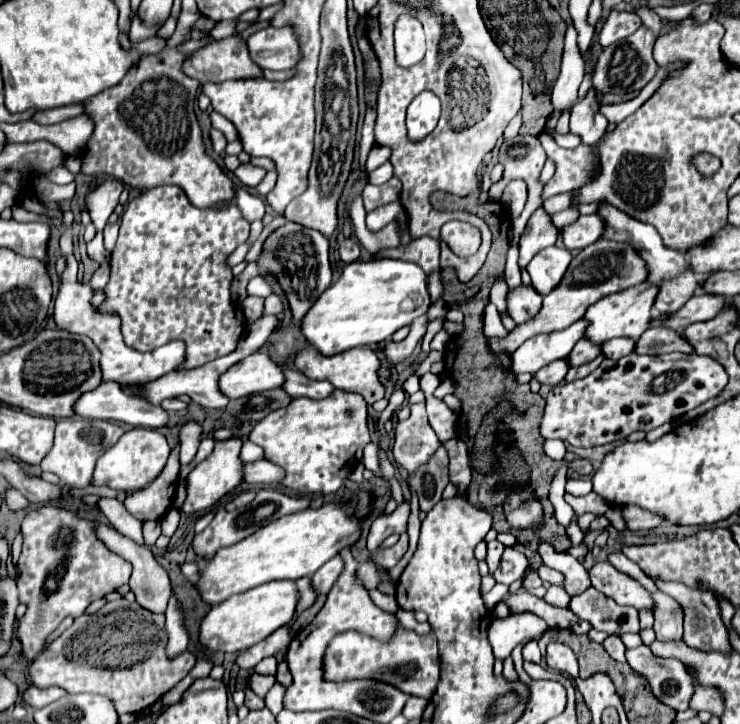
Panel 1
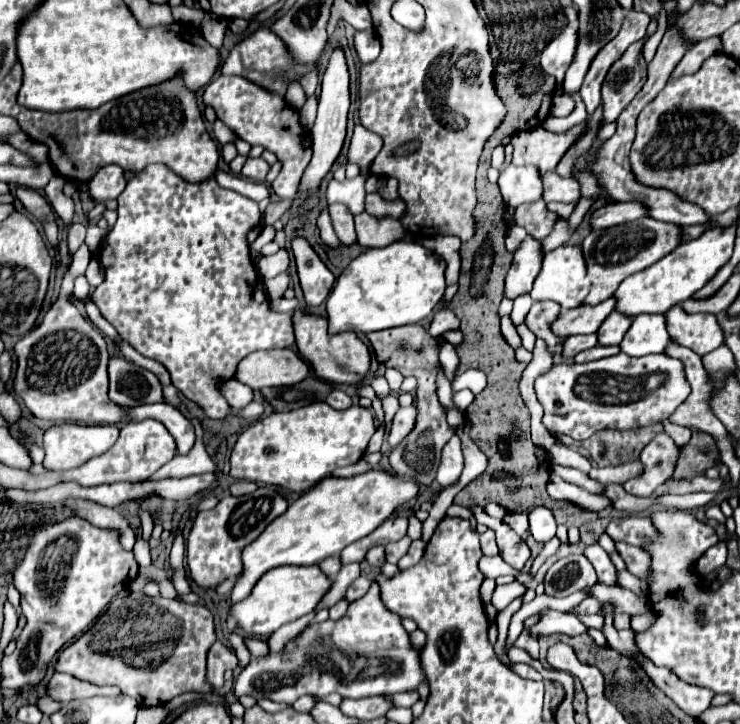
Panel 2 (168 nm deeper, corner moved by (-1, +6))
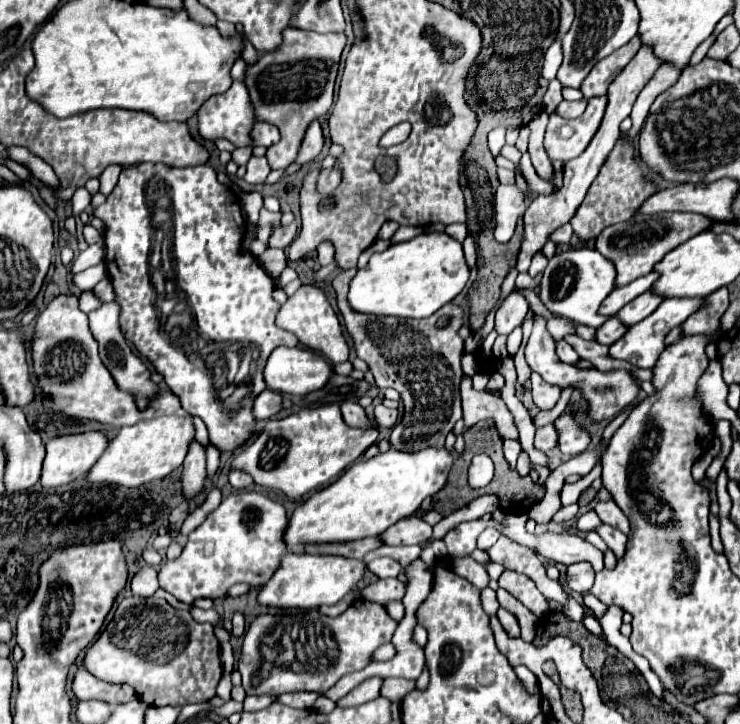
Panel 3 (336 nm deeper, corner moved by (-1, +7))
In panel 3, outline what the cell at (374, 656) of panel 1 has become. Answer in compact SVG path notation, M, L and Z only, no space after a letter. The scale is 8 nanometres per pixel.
M357 600L353 602L343 614L329 618L319 614L317 610L293 610L285 614L265 614L259 616L249 630L245 632L241 660L239 660L239 672L243 676L243 688L247 694L283 694L283 692L317 692L325 694L341 676L351 674L355 670L363 670L371 658L373 652L381 646L391 642L391 636L397 628L397 622L387 614L385 606L369 602L369 600Z

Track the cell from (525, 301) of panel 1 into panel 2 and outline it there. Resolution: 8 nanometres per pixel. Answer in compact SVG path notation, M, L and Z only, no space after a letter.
M535 301L531 305L531 311L527 313L527 327L537 335L541 337L549 347L555 347L555 345L563 345L565 339L555 339L555 333L551 331L551 323L561 315L561 307L553 301Z

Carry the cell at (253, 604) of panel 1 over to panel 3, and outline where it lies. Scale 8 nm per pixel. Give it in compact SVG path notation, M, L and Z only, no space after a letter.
M285 554L273 576L261 586L257 602L271 608L299 608L313 610L323 604L339 602L363 576L361 560L347 560L341 556L313 556L313 554Z

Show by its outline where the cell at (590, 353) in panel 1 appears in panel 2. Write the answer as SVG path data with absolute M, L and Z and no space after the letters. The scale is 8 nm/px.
M613 311L599 329L599 345L619 345L623 341L623 335L631 327L633 317L623 315L619 311Z

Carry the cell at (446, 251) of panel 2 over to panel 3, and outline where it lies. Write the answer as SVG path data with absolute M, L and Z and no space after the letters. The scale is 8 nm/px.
M455 223L445 228L445 234L449 234L451 238L455 238L457 242L463 242L467 238L467 224Z

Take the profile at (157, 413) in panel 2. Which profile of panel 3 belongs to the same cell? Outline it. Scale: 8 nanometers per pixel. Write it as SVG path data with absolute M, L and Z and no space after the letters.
M193 440L189 446L189 452L183 462L183 474L181 474L183 492L187 496L197 496L205 490L207 476L205 476L205 448Z

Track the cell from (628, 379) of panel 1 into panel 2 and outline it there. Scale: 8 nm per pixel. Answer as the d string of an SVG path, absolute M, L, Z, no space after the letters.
M625 353L591 363L563 361L535 379L537 397L545 409L543 423L551 433L565 433L585 441L601 429L631 429L669 419L691 387L679 359L669 355L629 357Z

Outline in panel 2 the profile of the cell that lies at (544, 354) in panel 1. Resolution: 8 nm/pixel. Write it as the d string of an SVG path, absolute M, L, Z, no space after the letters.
M611 297L599 305L585 305L579 309L565 311L553 323L553 331L561 337L587 335L587 333L597 331L601 327L603 319L607 319L607 315L611 315L613 311L615 311L615 297Z

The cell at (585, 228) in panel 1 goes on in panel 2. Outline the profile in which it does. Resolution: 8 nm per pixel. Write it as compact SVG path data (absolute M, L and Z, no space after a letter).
M627 201L627 203L615 203L609 207L601 207L591 215L591 227L593 229L607 229L613 225L621 225L627 221L635 221L641 217L649 217L649 209L639 201Z

